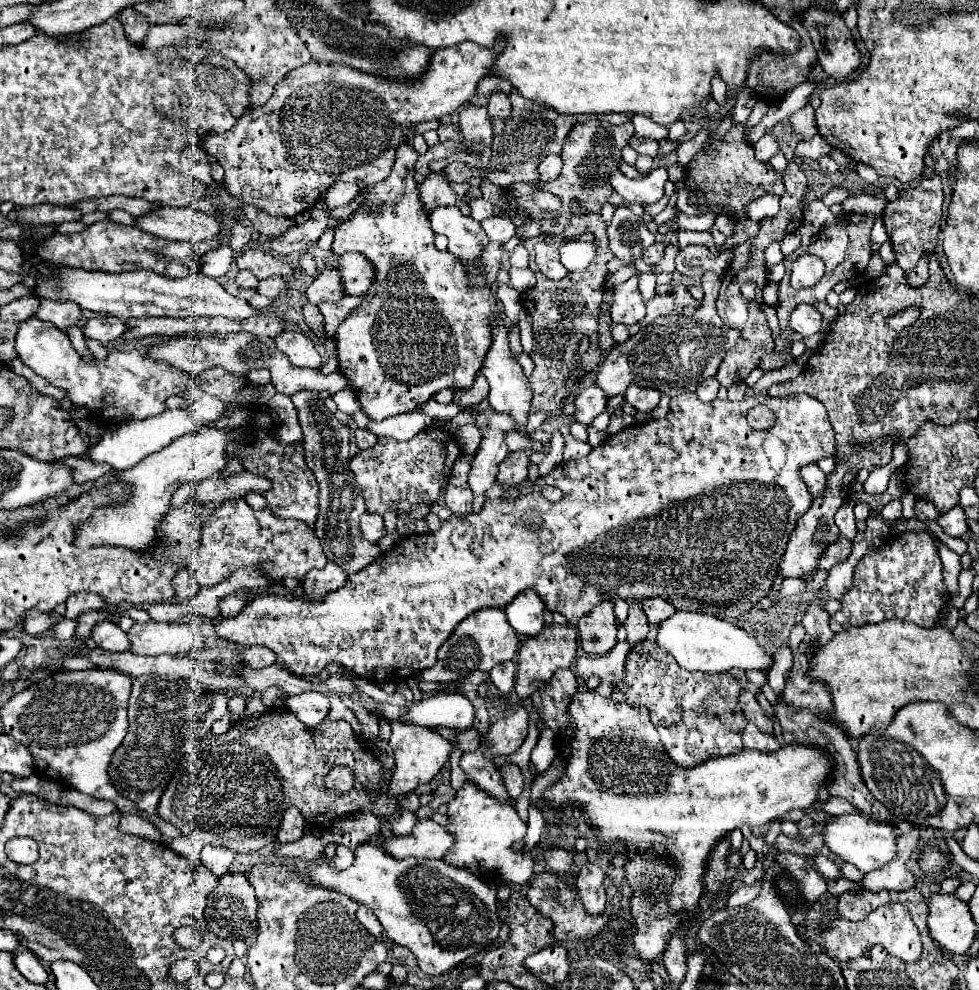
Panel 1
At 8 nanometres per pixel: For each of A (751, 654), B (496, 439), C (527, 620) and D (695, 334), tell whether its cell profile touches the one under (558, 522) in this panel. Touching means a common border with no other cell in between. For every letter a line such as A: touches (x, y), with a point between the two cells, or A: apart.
A: touches (706, 613)
B: touches (480, 510)
C: touches (524, 590)
D: touches (683, 393)

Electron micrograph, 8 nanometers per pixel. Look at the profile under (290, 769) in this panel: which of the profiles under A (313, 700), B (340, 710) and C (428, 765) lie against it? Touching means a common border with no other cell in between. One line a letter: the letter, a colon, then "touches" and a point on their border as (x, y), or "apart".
A: touches (298, 718)
B: touches (348, 723)
C: touches (388, 788)

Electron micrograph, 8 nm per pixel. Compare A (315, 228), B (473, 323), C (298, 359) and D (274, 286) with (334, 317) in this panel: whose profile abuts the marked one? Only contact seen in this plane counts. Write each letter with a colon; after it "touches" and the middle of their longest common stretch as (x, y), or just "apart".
A: apart
B: touches (348, 315)
C: apart
D: apart

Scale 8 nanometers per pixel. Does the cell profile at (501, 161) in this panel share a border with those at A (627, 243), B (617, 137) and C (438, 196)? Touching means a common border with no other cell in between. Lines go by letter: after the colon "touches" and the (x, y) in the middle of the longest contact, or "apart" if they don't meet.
A: apart
B: touches (522, 182)
C: touches (446, 178)

